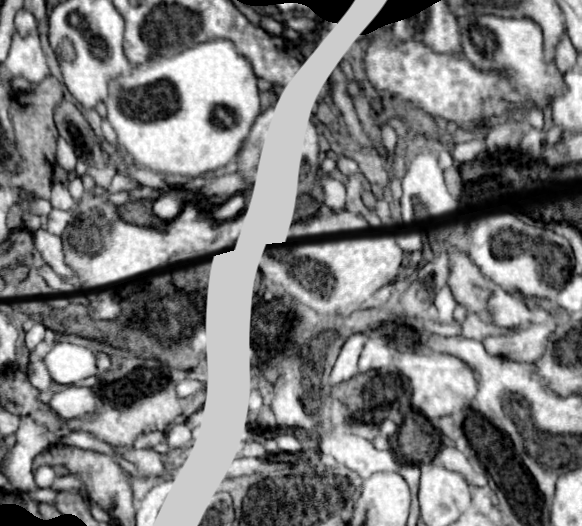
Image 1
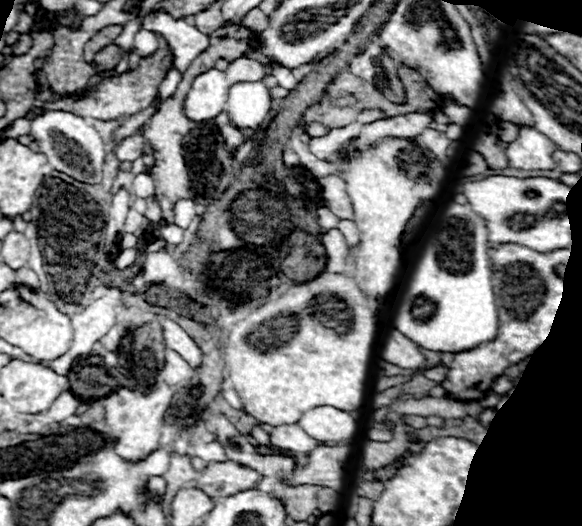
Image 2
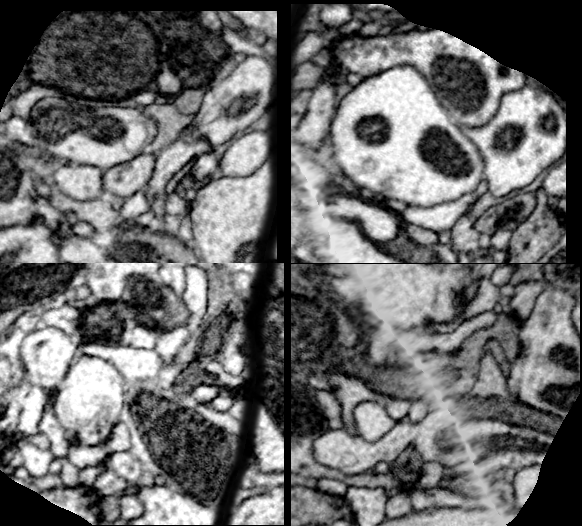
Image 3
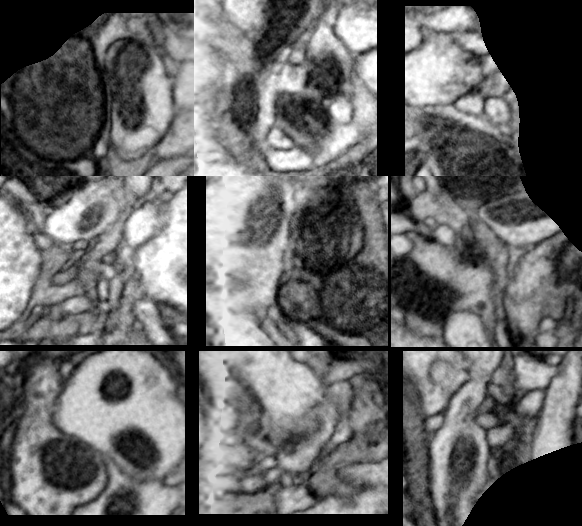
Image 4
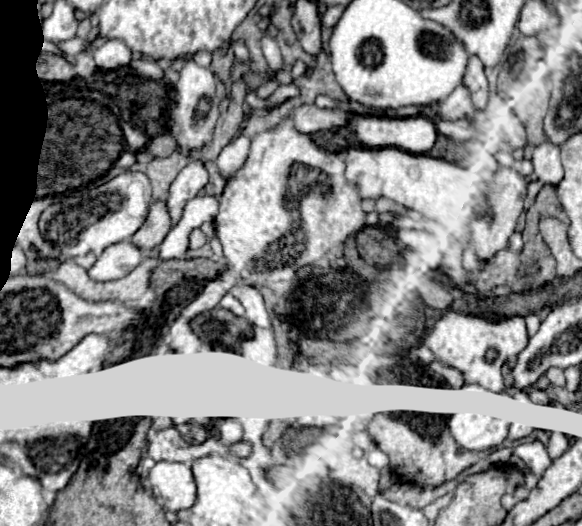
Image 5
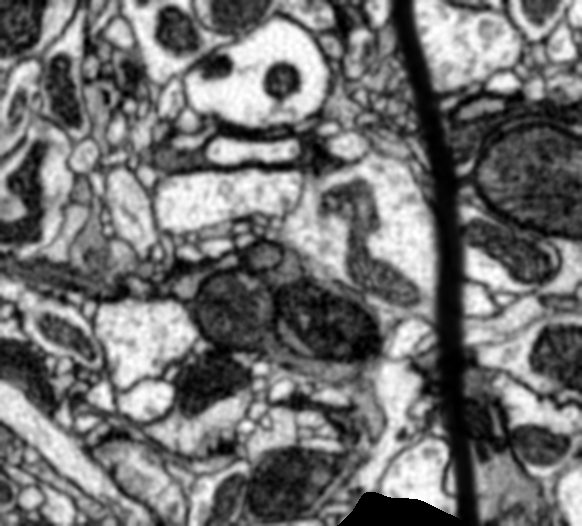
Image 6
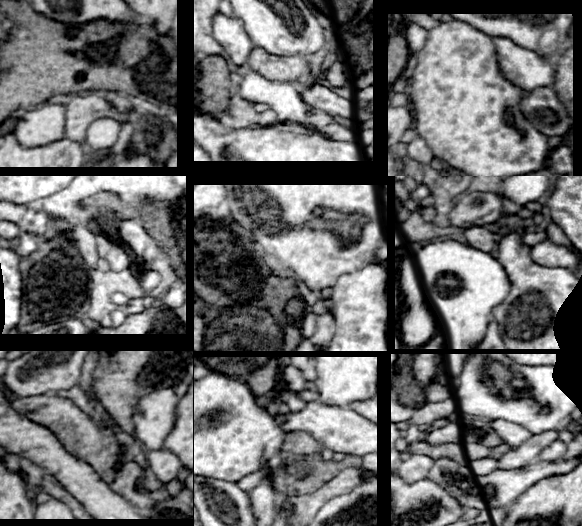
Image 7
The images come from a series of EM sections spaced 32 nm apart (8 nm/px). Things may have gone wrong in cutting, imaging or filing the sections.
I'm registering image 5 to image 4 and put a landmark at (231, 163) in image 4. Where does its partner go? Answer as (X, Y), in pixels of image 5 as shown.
(231, 259)

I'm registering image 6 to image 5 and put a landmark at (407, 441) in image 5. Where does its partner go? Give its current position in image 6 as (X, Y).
(215, 410)

